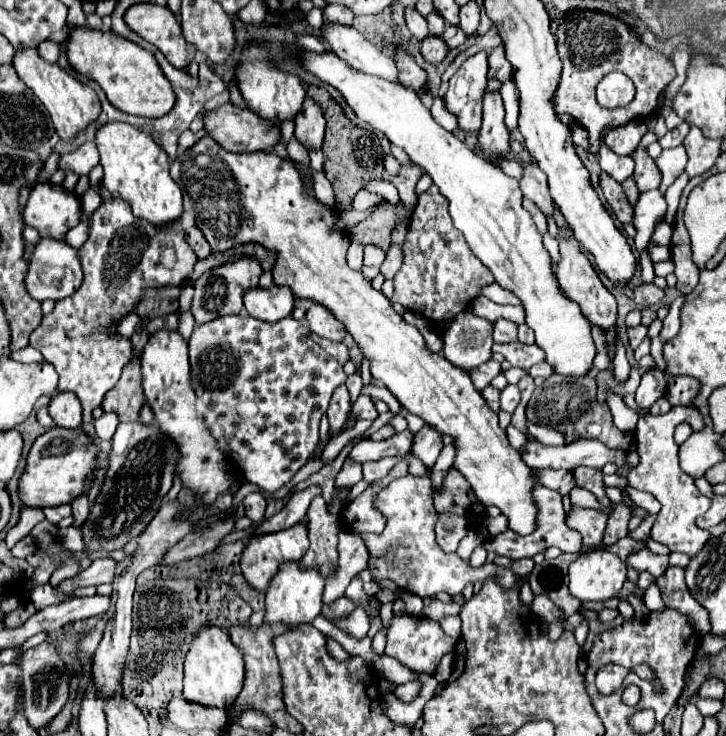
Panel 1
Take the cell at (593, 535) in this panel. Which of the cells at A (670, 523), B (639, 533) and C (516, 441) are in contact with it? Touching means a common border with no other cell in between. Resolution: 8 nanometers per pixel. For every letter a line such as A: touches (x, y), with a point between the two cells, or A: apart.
A: apart
B: apart
C: apart

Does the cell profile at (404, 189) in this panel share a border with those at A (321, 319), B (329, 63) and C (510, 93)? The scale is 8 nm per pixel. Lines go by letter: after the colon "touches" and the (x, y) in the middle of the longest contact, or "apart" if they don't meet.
A: apart
B: touches (419, 166)
C: apart

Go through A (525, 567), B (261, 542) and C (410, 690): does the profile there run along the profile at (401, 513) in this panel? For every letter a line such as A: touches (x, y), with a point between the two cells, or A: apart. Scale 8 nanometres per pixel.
A: touches (517, 574)
B: apart
C: apart

